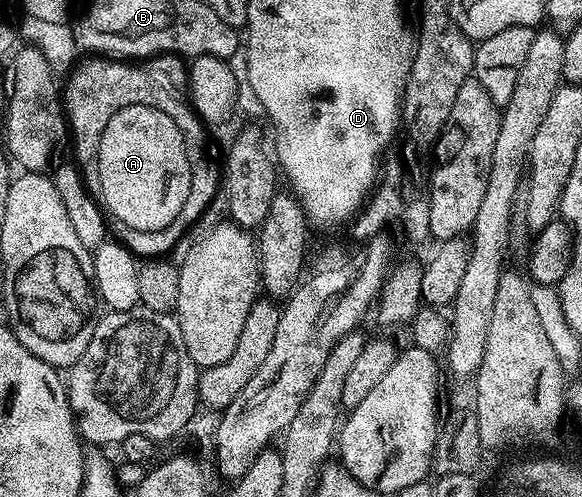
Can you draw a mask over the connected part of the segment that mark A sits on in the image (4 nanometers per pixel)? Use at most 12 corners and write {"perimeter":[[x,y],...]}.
{"perimeter":[[146,104],[105,121],[100,203],[163,230],[191,190],[185,139]]}

